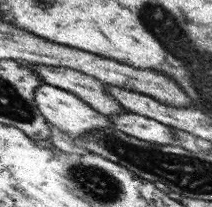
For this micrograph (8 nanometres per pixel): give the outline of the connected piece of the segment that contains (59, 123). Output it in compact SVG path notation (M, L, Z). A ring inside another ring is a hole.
M45 83L36 89L34 100L52 128L62 132L72 141L84 137L90 131L113 127L108 116L70 93L70 90Z

